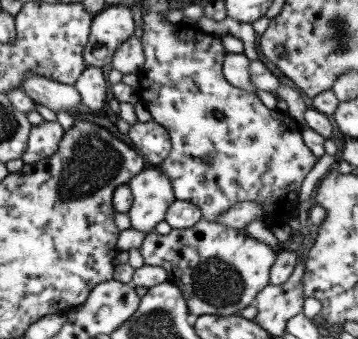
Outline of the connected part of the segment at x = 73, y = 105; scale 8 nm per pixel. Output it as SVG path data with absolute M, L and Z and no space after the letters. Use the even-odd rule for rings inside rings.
M38 74L26 76L20 88L37 104L44 104L55 113L64 110L73 114L83 106L80 92L74 85L62 84Z

